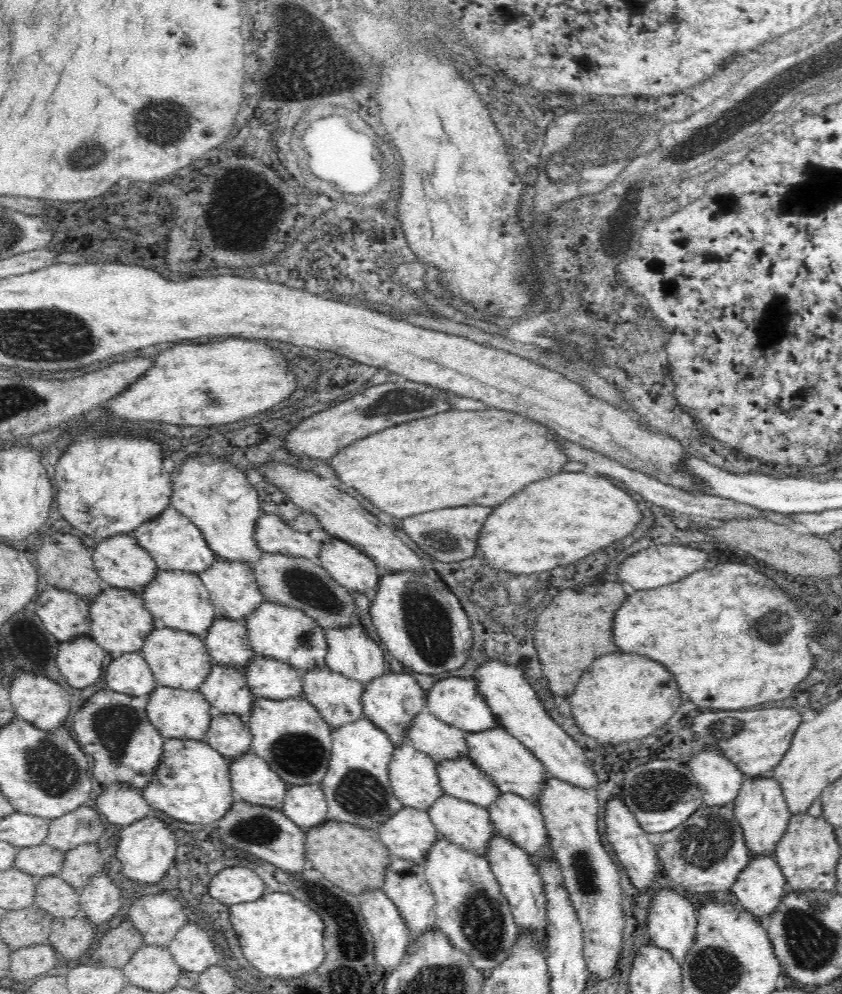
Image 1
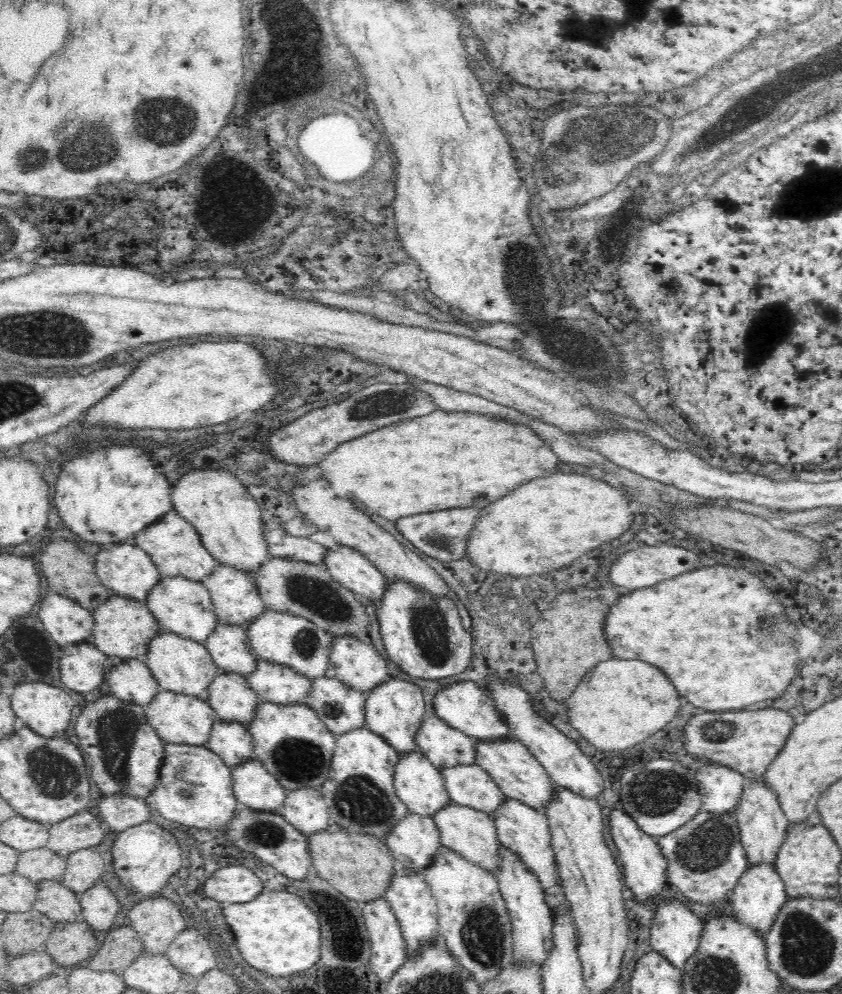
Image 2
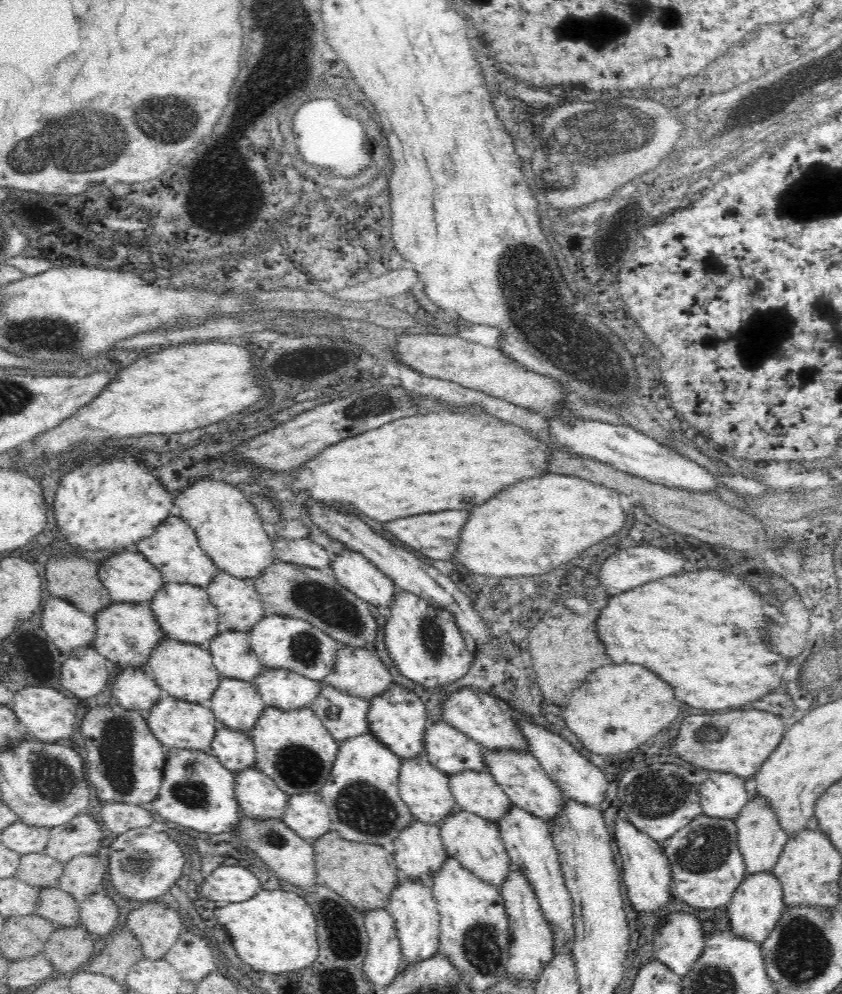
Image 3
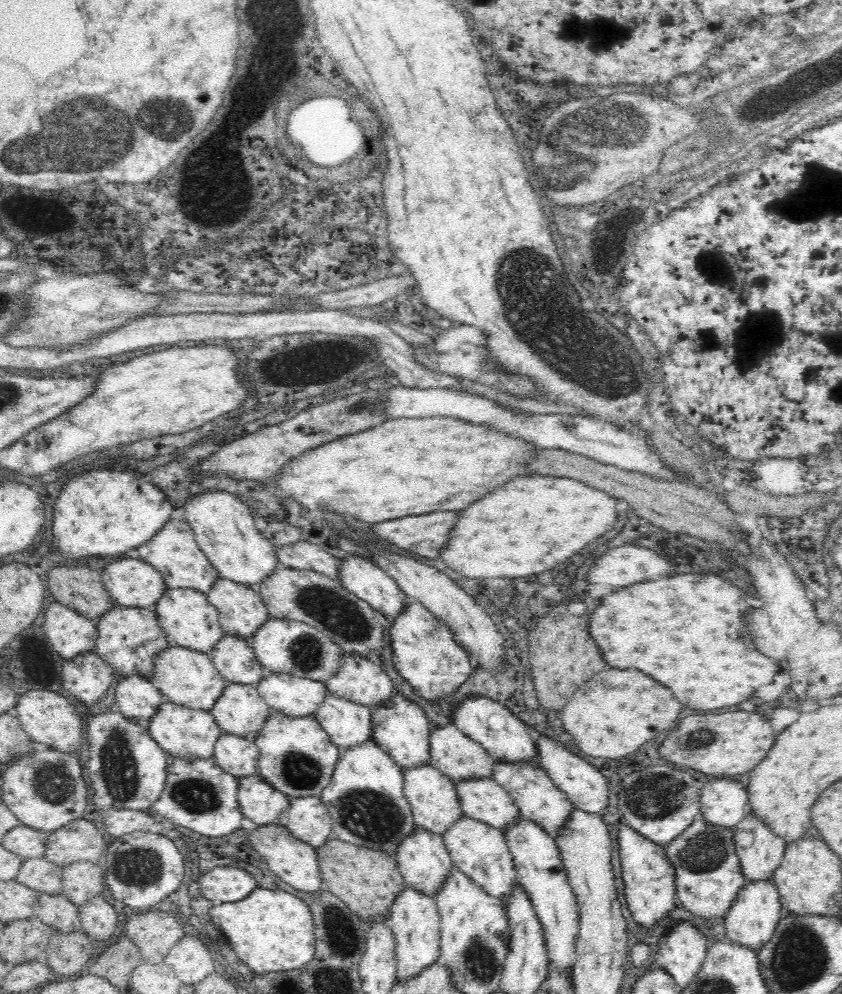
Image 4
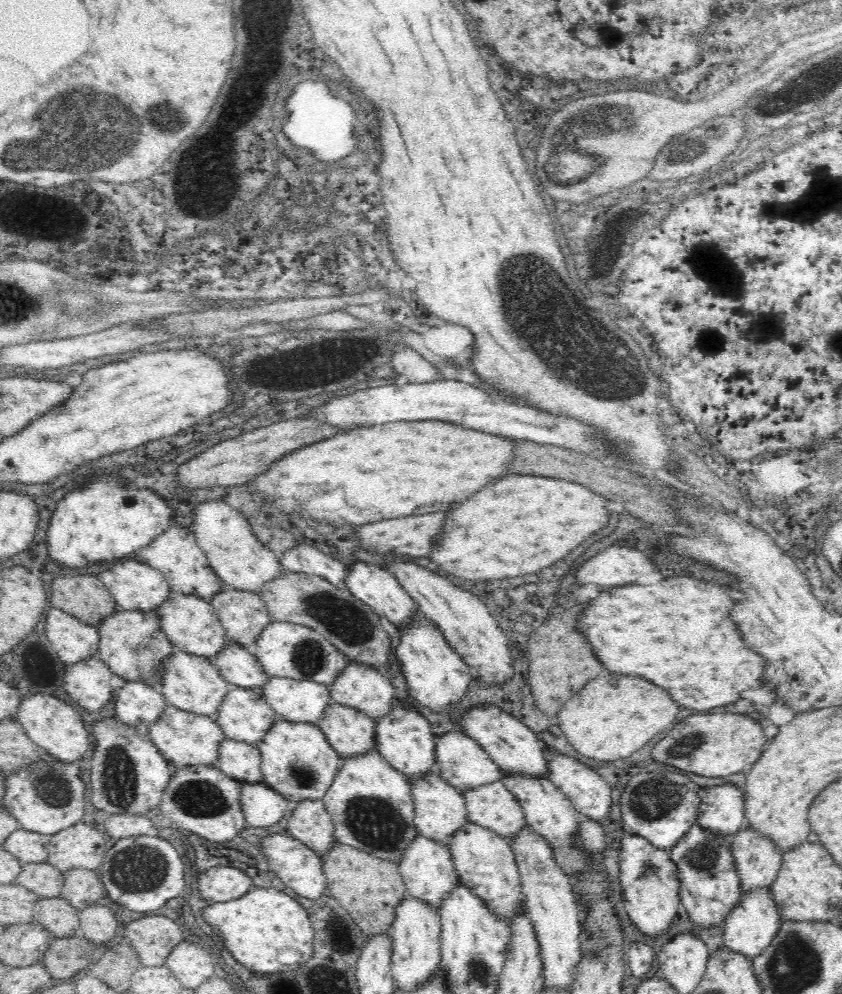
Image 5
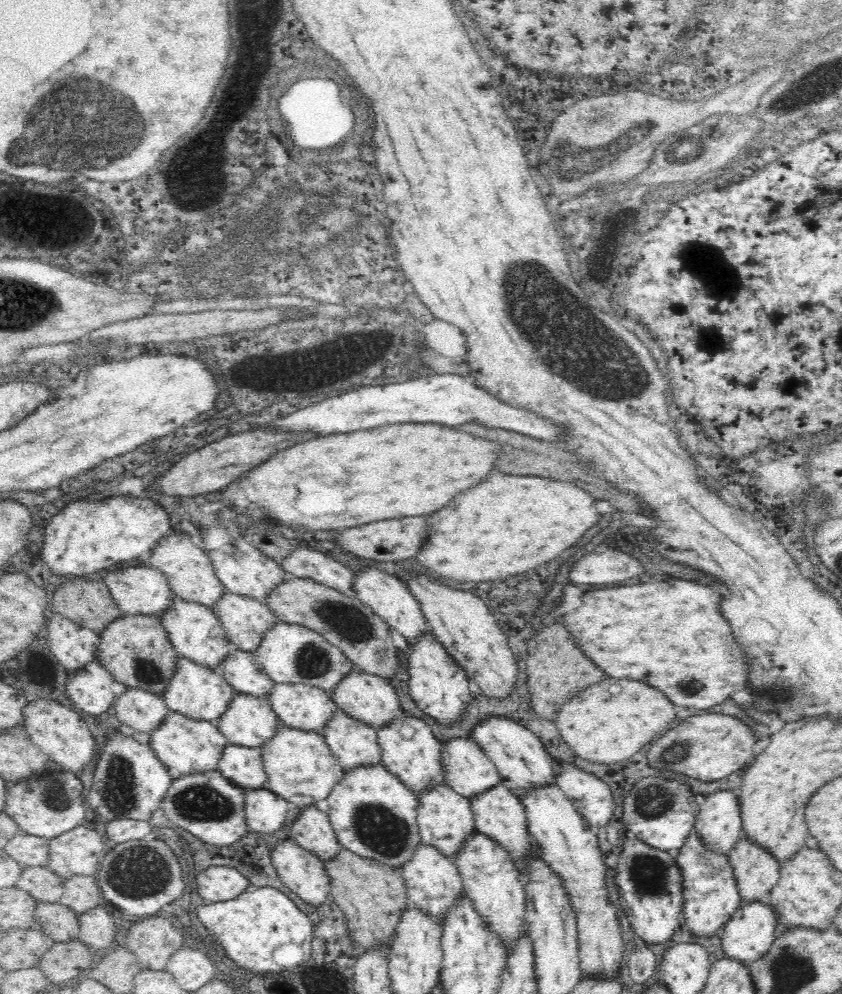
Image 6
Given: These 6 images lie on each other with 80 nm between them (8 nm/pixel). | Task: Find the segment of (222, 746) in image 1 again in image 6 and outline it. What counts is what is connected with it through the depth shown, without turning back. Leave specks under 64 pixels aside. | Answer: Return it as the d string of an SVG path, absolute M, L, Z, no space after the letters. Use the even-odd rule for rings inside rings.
M239 744L227 745L217 770L224 778L245 791L263 788L267 779L263 767L262 748L244 748Z

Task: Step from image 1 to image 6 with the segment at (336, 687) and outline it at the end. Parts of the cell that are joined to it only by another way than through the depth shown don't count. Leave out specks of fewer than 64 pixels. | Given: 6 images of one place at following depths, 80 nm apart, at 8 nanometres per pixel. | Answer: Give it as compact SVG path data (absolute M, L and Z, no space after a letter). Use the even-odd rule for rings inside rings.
M339 709L326 724L326 744L346 773L358 766L376 766L381 762L378 729L358 722Z

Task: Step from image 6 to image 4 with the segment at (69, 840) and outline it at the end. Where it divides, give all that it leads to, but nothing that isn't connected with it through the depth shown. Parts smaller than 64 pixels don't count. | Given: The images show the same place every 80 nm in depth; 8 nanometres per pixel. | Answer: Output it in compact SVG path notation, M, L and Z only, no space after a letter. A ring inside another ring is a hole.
M80 818L49 834L44 857L62 868L82 860L97 864L104 848L107 846L102 829Z

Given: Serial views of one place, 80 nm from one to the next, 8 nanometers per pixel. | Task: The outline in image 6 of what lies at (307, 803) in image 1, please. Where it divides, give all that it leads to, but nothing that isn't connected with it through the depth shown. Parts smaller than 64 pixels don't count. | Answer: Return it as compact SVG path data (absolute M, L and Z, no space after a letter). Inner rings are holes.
M313 804L306 806L293 821L289 836L296 844L325 862L332 860L342 848L327 812Z

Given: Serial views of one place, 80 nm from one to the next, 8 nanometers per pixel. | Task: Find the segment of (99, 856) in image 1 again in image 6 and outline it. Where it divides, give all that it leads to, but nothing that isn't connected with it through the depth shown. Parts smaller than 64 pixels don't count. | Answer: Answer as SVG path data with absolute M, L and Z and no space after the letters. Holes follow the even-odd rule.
M78 874L65 879L64 892L59 903L70 907L80 915L99 906L102 896L102 889L97 885L96 874L93 876Z

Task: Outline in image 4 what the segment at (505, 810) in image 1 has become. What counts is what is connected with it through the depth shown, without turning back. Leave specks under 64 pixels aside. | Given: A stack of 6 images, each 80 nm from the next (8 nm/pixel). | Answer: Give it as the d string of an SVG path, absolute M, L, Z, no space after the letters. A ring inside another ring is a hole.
M521 814L518 816L518 822L503 832L514 859L517 882L528 893L536 918L542 925L550 961L549 971L572 970L577 960L580 909L568 882L555 837L546 834L535 822L521 818Z

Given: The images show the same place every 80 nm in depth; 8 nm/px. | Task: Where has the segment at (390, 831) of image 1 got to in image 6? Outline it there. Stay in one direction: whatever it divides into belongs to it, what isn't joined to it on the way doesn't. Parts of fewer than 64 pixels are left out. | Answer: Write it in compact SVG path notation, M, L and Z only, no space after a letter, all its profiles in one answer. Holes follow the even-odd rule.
M418 844L412 860L408 860L400 871L407 888L407 908L417 908L430 916L444 920L446 912L462 896L463 882L455 861L450 856L444 856L433 846Z

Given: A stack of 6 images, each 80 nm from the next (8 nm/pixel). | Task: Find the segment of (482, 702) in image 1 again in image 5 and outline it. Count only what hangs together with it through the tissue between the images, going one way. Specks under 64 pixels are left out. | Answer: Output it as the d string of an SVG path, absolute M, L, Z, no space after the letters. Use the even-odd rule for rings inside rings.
M480 704L464 714L460 720L464 734L473 738L488 756L500 767L506 776L547 776L548 761L539 736L509 712L504 712L495 704Z

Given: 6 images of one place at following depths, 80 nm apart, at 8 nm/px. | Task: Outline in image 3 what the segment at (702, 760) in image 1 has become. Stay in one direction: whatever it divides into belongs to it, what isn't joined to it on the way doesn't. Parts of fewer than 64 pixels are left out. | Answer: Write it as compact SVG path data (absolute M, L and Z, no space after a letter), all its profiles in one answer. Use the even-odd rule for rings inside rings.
M703 772L699 786L703 814L712 818L736 820L748 802L745 779L728 772Z

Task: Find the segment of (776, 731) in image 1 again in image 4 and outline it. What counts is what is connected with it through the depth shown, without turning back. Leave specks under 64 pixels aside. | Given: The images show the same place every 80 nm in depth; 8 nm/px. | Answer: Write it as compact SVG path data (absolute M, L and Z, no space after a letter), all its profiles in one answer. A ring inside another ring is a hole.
M724 712L724 714L692 714L680 720L676 730L666 737L662 746L658 748L660 758L676 764L680 769L688 769L695 775L713 775L714 777L736 774L748 774L768 754L769 748L776 744L777 736L772 731L772 724L760 713Z

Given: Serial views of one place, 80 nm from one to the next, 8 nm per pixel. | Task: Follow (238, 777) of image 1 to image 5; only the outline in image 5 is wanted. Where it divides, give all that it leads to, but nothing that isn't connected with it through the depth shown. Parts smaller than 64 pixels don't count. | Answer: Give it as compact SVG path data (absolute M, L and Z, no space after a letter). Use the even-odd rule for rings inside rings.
M263 782L244 783L240 792L240 802L247 828L268 828L278 824L288 804L288 800L279 792L272 790Z

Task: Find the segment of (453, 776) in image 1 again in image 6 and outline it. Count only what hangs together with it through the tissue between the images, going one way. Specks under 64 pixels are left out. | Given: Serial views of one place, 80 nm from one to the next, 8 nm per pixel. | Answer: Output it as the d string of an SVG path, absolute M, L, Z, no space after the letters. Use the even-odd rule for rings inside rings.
M501 782L494 788L478 796L470 798L472 812L474 813L475 830L495 840L502 848L508 851L508 856L517 866L519 874L523 877L528 872L526 856L532 852L530 846L534 843L528 832L527 814L521 797L512 794Z

